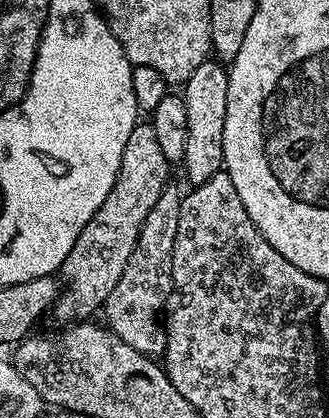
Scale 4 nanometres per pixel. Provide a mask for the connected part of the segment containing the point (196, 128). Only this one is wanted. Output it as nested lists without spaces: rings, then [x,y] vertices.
[[[209,57],[182,85],[182,98],[186,105],[186,153],[182,160],[184,175],[189,184],[210,181],[214,173],[224,166],[222,129],[226,129],[226,89],[228,72],[225,64]]]

